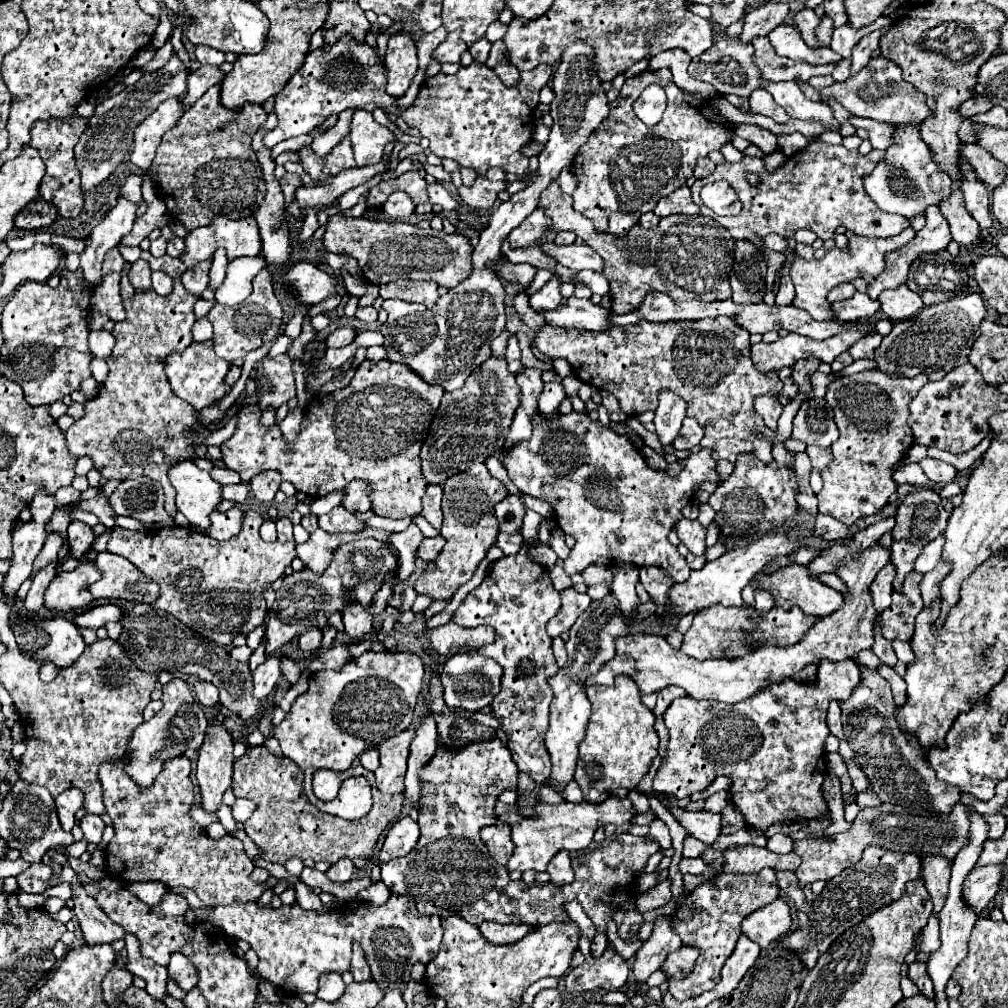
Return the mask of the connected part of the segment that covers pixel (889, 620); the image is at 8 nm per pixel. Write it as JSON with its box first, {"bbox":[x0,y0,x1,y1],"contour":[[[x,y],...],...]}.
{"bbox":[874,572,924,642],"contour":[[[910,572],[902,582],[902,590],[892,592],[892,604],[874,618],[874,626],[880,624],[880,632],[886,640],[910,642],[914,634],[916,614],[924,608],[920,596],[920,580],[924,574]]]}

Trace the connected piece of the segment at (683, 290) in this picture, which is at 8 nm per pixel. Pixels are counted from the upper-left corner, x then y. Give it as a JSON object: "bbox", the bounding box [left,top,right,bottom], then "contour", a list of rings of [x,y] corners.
{"bbox":[538,182,734,314],"contour":[[[552,182],[540,194],[538,208],[542,208],[544,214],[552,218],[552,232],[570,230],[584,238],[584,242],[602,256],[604,276],[610,282],[612,310],[616,314],[628,314],[636,310],[648,292],[668,294],[676,302],[716,302],[728,300],[732,296],[728,276],[734,262],[734,240],[728,230],[724,230],[724,226],[704,214],[672,214],[662,218],[654,228],[642,228],[636,224],[624,238],[616,238],[612,234],[596,232],[592,222],[588,222],[586,216],[572,208],[572,196],[564,194],[556,182]]]}

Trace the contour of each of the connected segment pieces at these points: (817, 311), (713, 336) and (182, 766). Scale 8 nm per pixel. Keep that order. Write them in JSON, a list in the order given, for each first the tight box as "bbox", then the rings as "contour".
[{"bbox":[790,228,914,320],"contour":[[[906,228],[904,232],[900,232],[898,236],[892,236],[892,238],[864,238],[864,236],[852,236],[848,246],[850,250],[848,252],[842,252],[838,248],[832,248],[830,252],[826,252],[826,256],[822,260],[802,260],[802,258],[796,258],[794,264],[792,264],[792,270],[790,270],[790,276],[792,276],[792,282],[796,286],[796,300],[794,300],[794,306],[800,308],[800,310],[806,310],[812,318],[816,320],[832,320],[832,312],[830,312],[830,304],[826,300],[828,292],[842,284],[842,282],[850,282],[854,278],[860,276],[860,272],[866,272],[866,274],[872,274],[872,276],[878,276],[882,270],[884,270],[884,256],[888,252],[894,252],[902,246],[906,246],[912,238],[914,238],[914,228]]]},{"bbox":[536,316,782,462],"contour":[[[720,316],[720,318],[704,318],[704,320],[660,322],[660,324],[640,322],[640,324],[636,324],[636,326],[614,326],[614,328],[608,330],[608,332],[558,330],[558,328],[546,324],[546,326],[536,334],[536,346],[538,346],[538,350],[540,350],[542,354],[546,354],[546,356],[550,356],[550,358],[556,358],[556,356],[566,358],[566,360],[572,364],[574,374],[576,374],[582,382],[594,386],[596,390],[608,390],[608,392],[612,392],[612,394],[618,398],[620,410],[622,410],[624,414],[628,414],[628,416],[638,416],[638,414],[642,414],[642,412],[646,412],[646,410],[652,410],[652,412],[654,412],[656,406],[658,406],[658,390],[672,390],[674,394],[678,394],[680,398],[684,398],[684,402],[686,402],[686,416],[694,418],[694,420],[702,426],[702,430],[704,430],[704,438],[702,438],[702,444],[700,444],[700,446],[702,446],[702,448],[710,448],[712,454],[714,454],[714,458],[718,458],[718,460],[724,458],[724,460],[736,462],[736,456],[738,456],[738,454],[742,454],[742,452],[752,452],[756,458],[760,458],[760,460],[764,460],[764,462],[772,462],[772,442],[775,438],[775,432],[766,427],[762,417],[756,414],[756,410],[752,408],[752,402],[754,402],[754,398],[760,396],[760,394],[768,394],[768,392],[776,392],[776,394],[778,394],[778,392],[782,390],[782,382],[780,382],[778,374],[774,374],[774,372],[762,374],[762,372],[758,372],[758,370],[754,368],[754,362],[750,360],[750,334],[748,334],[746,330],[742,330],[740,326],[736,326],[734,320],[730,320],[730,318]]]},{"bbox":[100,758,266,906],"contour":[[[124,758],[116,762],[106,760],[100,766],[100,782],[104,786],[104,806],[108,816],[114,820],[114,838],[106,848],[106,870],[108,876],[124,882],[140,882],[140,880],[158,880],[166,886],[184,886],[198,894],[198,898],[208,906],[232,904],[232,902],[256,902],[266,891],[266,882],[257,883],[250,880],[250,872],[254,870],[252,860],[244,852],[240,840],[232,836],[222,836],[220,840],[212,840],[204,828],[200,828],[190,818],[190,808],[196,806],[194,784],[190,780],[190,760],[174,758],[164,764],[164,770],[156,778],[154,786],[148,790],[134,788],[134,782],[124,774]]]}]

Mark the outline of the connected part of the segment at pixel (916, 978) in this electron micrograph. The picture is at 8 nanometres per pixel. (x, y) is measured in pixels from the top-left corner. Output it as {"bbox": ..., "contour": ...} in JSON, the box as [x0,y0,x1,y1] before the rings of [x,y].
{"bbox":[908,960,932,988],"contour":[[[918,960],[912,962],[910,970],[908,970],[908,976],[918,988],[932,988],[932,980],[926,972],[926,962],[918,962]]]}

